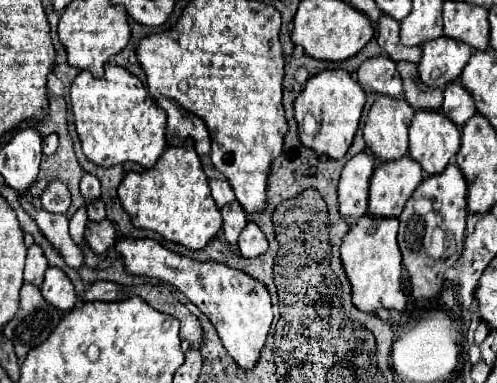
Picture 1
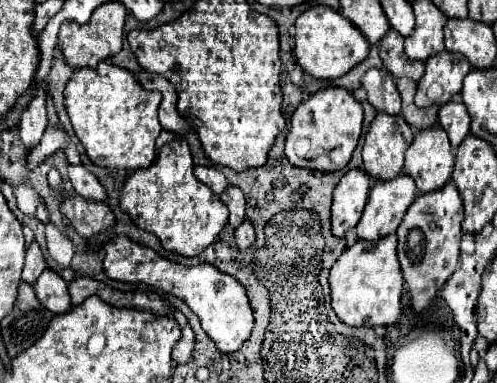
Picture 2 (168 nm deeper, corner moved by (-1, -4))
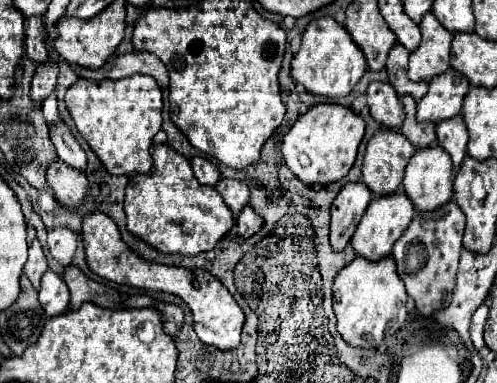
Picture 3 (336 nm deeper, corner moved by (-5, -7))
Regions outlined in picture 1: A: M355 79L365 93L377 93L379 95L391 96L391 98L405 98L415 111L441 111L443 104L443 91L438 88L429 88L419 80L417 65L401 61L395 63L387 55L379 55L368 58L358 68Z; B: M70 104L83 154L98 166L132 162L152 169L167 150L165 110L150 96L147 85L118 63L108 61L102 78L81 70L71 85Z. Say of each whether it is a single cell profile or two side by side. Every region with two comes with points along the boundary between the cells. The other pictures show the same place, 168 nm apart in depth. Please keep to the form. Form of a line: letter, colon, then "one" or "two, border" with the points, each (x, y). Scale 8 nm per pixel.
A: two, border (396, 63), (396, 70), (402, 82), (403, 96)
B: one

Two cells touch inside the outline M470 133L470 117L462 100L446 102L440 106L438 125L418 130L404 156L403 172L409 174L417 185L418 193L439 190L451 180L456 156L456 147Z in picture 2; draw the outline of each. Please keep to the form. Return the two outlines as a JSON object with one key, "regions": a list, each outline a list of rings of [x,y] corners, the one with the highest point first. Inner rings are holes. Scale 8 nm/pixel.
{"regions":[[[[462,100],[446,102],[440,106],[438,125],[447,132],[451,146],[458,147],[470,133],[470,117]]],[[[440,125],[424,128],[414,133],[403,172],[415,180],[418,193],[439,190],[451,180],[455,156],[456,149]]]]}

